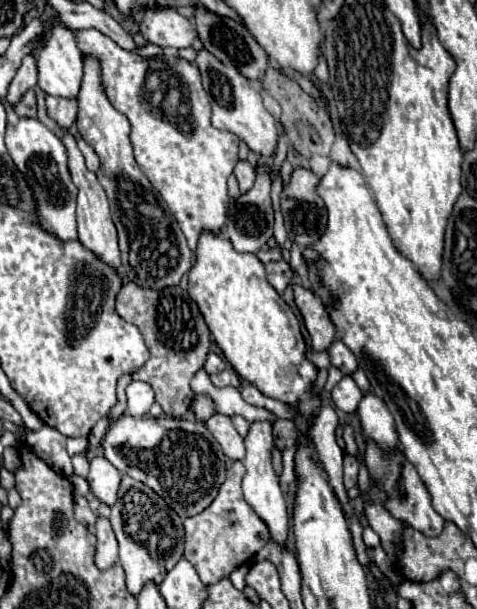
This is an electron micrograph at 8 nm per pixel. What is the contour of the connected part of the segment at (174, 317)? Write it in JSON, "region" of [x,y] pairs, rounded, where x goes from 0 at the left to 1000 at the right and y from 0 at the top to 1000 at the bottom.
{"region":[[[266,465],[245,481],[241,507],[249,521],[291,537],[304,567],[317,580],[312,593],[279,612],[279,622],[308,626],[325,642],[325,658],[342,668],[354,685],[384,685],[400,672],[400,658],[409,652],[400,639],[400,619],[426,606],[430,586],[442,570],[438,540],[430,534],[426,517],[417,514],[409,494],[379,471],[354,471],[342,478],[321,478],[291,471],[283,465]]]}

